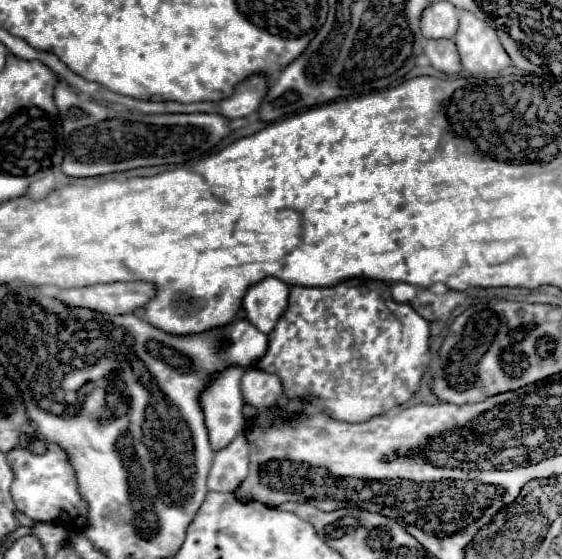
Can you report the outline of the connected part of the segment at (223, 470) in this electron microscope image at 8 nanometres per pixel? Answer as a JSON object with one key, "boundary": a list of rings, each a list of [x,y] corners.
{"boundary":[[[239,433],[227,447],[215,453],[207,485],[209,493],[235,491],[249,471],[249,445],[245,433]]]}

